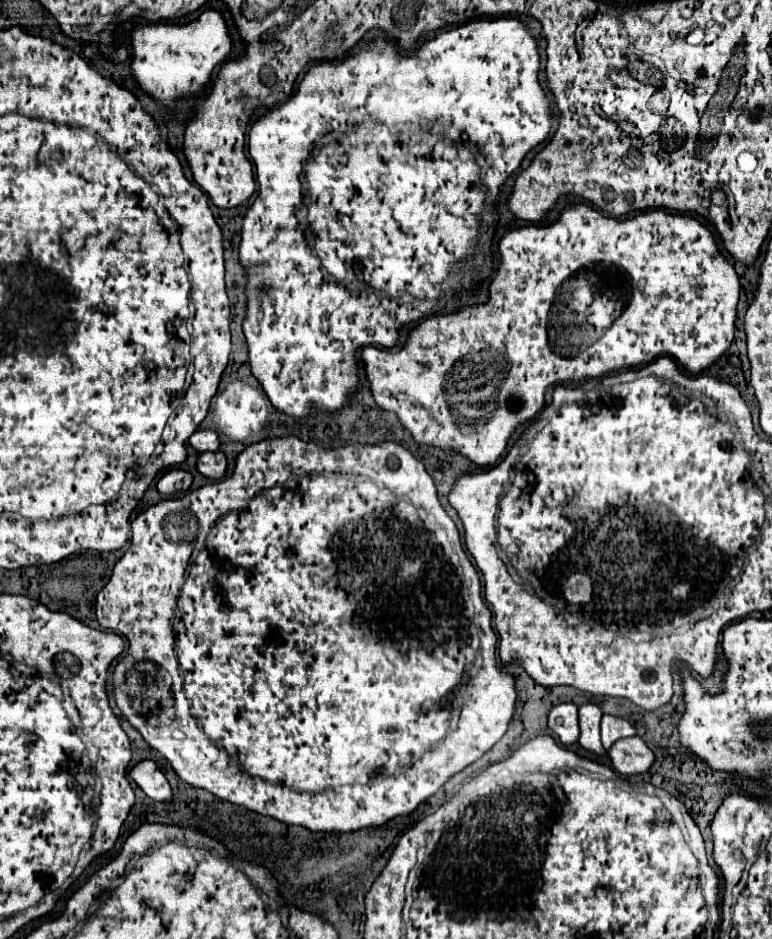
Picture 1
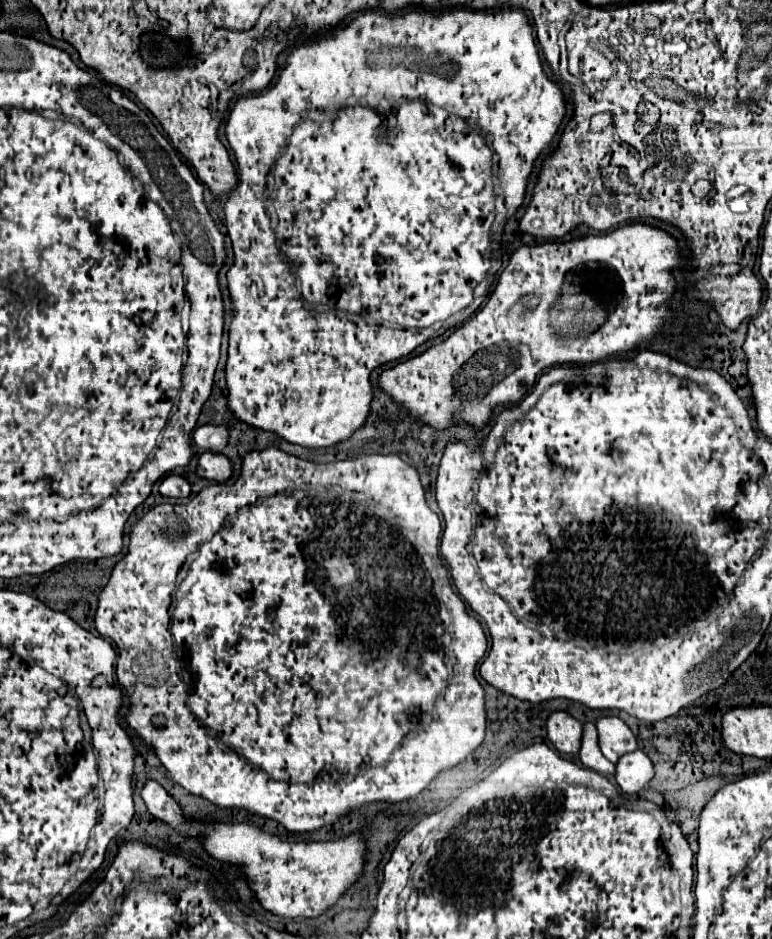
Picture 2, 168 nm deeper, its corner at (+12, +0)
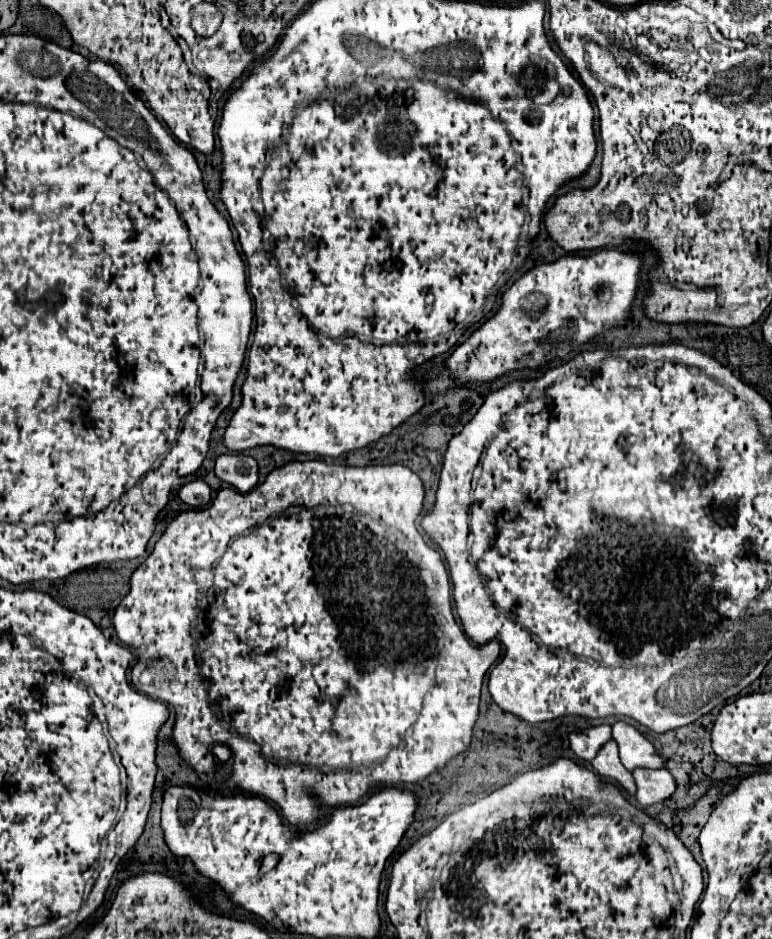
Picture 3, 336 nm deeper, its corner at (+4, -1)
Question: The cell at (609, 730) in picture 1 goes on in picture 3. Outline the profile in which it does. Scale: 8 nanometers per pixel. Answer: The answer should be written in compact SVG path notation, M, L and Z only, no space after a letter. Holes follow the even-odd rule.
M616 721L612 725L612 737L620 747L620 759L622 765L632 771L636 767L648 767L648 769L660 769L664 767L662 759L654 751L654 745L630 723Z

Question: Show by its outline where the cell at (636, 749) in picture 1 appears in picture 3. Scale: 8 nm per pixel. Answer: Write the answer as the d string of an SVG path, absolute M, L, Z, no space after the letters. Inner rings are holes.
M638 767L636 771L632 771L632 775L636 781L636 799L642 807L668 799L676 789L674 777L668 769L648 771L644 767Z

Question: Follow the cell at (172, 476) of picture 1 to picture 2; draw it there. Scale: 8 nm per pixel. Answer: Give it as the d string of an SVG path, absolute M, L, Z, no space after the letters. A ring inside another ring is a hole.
M166 476L160 484L160 494L166 498L186 498L190 496L190 484L182 476Z

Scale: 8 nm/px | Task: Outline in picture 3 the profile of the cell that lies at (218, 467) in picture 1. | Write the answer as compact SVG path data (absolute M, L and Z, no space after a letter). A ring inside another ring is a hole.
M242 453L220 455L214 465L214 473L220 481L230 483L238 491L246 493L258 483L258 463Z

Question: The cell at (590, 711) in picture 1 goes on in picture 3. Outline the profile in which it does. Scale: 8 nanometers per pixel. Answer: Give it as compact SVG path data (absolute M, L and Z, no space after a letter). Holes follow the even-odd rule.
M610 739L596 755L596 759L592 759L592 767L598 775L618 783L622 789L626 789L630 795L634 795L636 791L636 785L634 785L634 779L632 779L632 773L620 763L620 757L618 757L618 745Z

